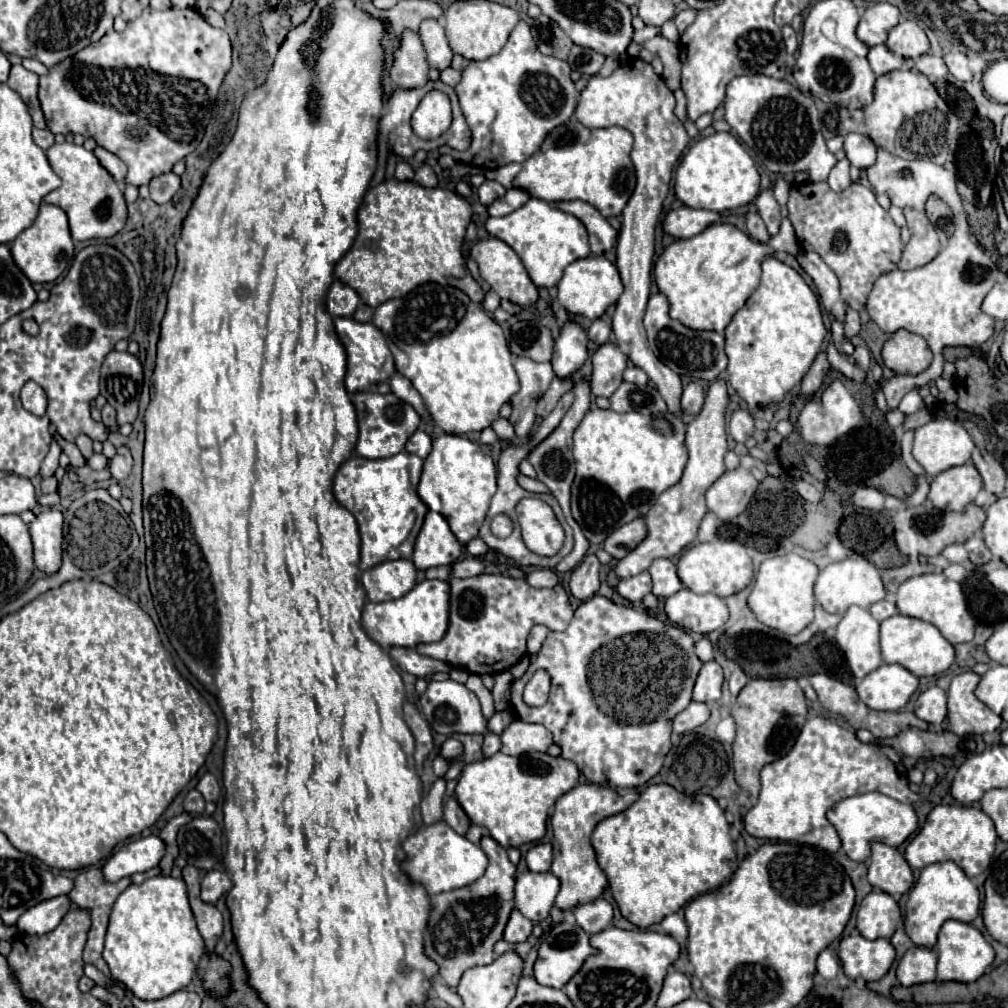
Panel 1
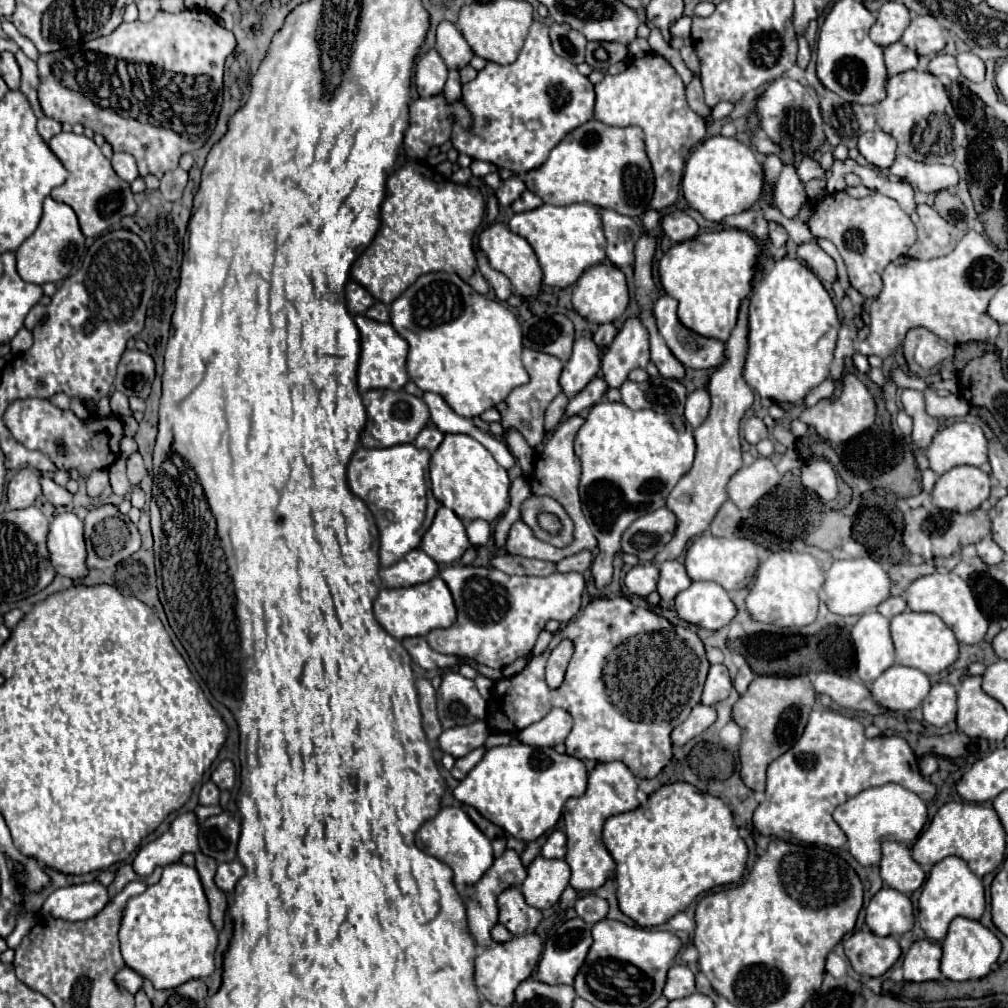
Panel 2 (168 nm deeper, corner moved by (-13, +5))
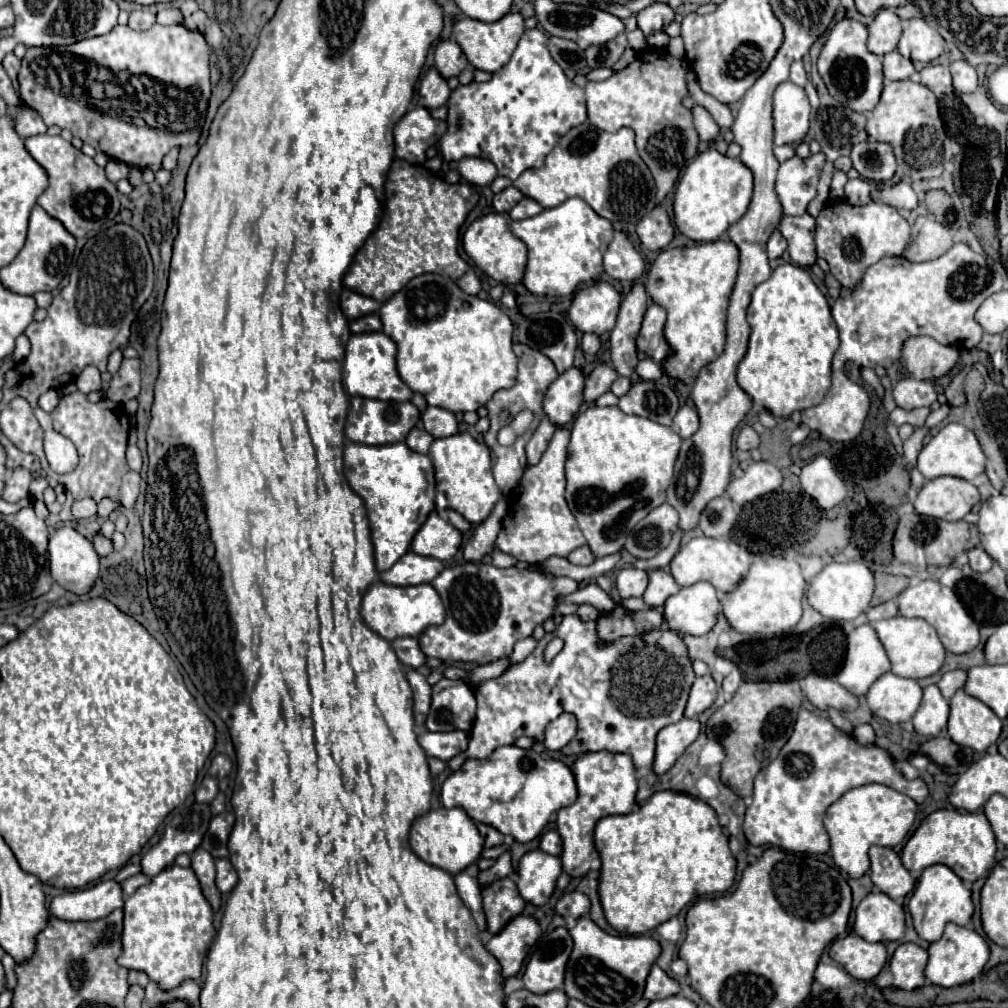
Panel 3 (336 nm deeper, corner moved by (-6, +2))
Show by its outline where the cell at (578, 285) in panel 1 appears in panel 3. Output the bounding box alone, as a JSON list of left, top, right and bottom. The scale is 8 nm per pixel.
[568,281,620,335]

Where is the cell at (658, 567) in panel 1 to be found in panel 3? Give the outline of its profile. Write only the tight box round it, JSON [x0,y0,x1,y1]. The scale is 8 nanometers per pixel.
[642,569,680,609]

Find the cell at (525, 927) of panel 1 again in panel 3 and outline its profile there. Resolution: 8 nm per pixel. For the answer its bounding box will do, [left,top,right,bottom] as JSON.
[482,877,524,935]

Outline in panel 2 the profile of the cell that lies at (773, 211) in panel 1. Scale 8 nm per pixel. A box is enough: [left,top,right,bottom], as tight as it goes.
[775,166,807,218]

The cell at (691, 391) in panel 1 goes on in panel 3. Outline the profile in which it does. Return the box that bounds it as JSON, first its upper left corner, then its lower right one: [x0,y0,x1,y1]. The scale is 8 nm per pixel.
[672,405,698,439]

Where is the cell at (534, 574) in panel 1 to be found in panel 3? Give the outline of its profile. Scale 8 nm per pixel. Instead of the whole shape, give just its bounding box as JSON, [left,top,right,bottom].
[568,545,596,565]

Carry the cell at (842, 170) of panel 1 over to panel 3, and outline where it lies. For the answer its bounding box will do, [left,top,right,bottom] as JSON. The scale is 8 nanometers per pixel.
[844,179,874,205]

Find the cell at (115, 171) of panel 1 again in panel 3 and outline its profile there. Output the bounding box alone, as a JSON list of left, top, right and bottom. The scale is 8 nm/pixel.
[106,159,130,183]

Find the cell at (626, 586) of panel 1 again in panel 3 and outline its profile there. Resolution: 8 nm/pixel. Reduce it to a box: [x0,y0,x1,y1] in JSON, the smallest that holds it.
[616,567,648,599]

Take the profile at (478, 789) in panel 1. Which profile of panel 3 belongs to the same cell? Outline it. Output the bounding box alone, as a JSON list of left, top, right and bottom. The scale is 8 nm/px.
[440,745,578,843]

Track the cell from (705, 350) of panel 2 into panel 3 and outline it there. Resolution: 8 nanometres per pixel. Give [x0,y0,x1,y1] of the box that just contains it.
[636,303,670,363]

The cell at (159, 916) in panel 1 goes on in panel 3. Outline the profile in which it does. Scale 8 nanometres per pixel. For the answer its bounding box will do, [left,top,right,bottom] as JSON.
[118,865,214,989]

